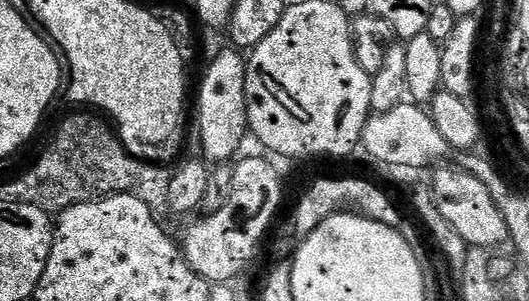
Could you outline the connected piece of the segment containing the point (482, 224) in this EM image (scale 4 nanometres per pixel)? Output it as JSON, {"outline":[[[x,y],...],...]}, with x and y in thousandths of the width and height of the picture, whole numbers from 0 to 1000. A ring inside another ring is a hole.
{"outline":[[[862,542],[828,545],[817,575],[815,638],[819,671],[830,688],[830,714],[837,714],[845,741],[853,741],[853,754],[873,787],[881,817],[930,821],[928,814],[957,811],[962,801],[958,741],[951,741],[951,714],[911,601],[898,595],[898,581]]]}

